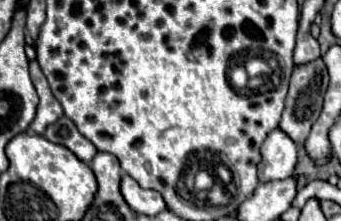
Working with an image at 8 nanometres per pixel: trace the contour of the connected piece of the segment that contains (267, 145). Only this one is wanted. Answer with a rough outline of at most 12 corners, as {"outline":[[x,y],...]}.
{"outline":[[274,129],[260,147],[260,183],[288,179],[296,143]]}

